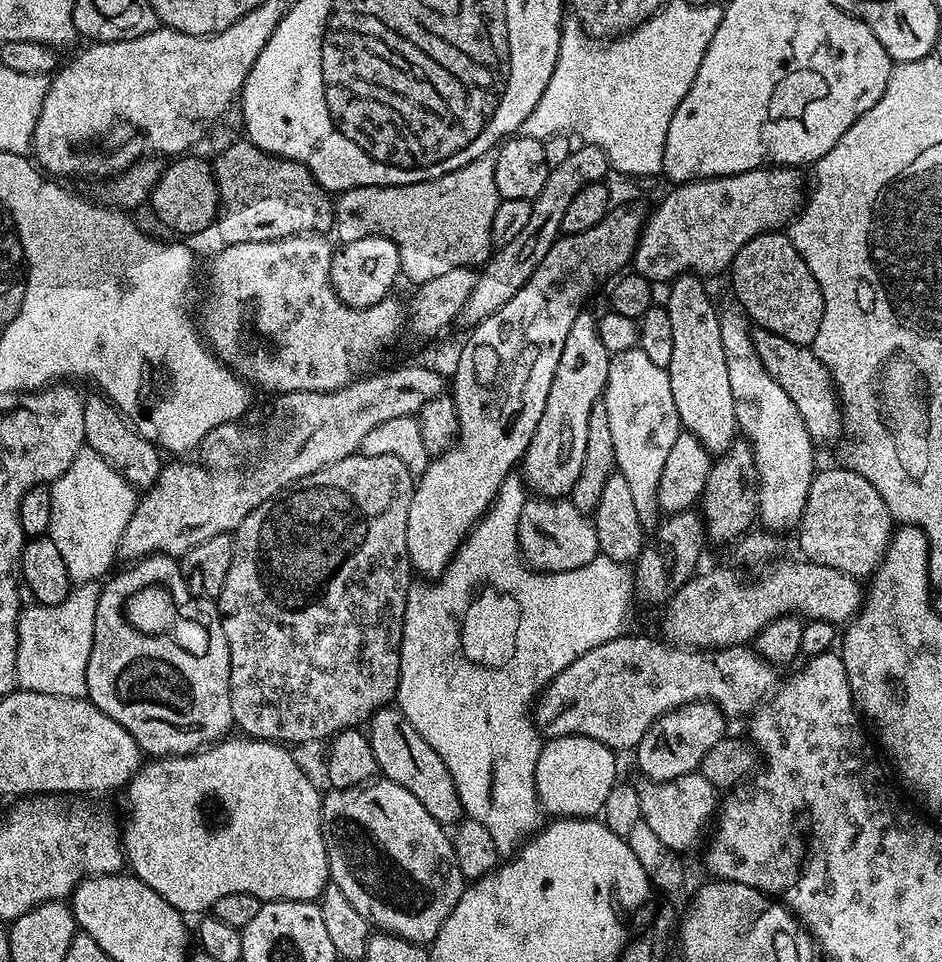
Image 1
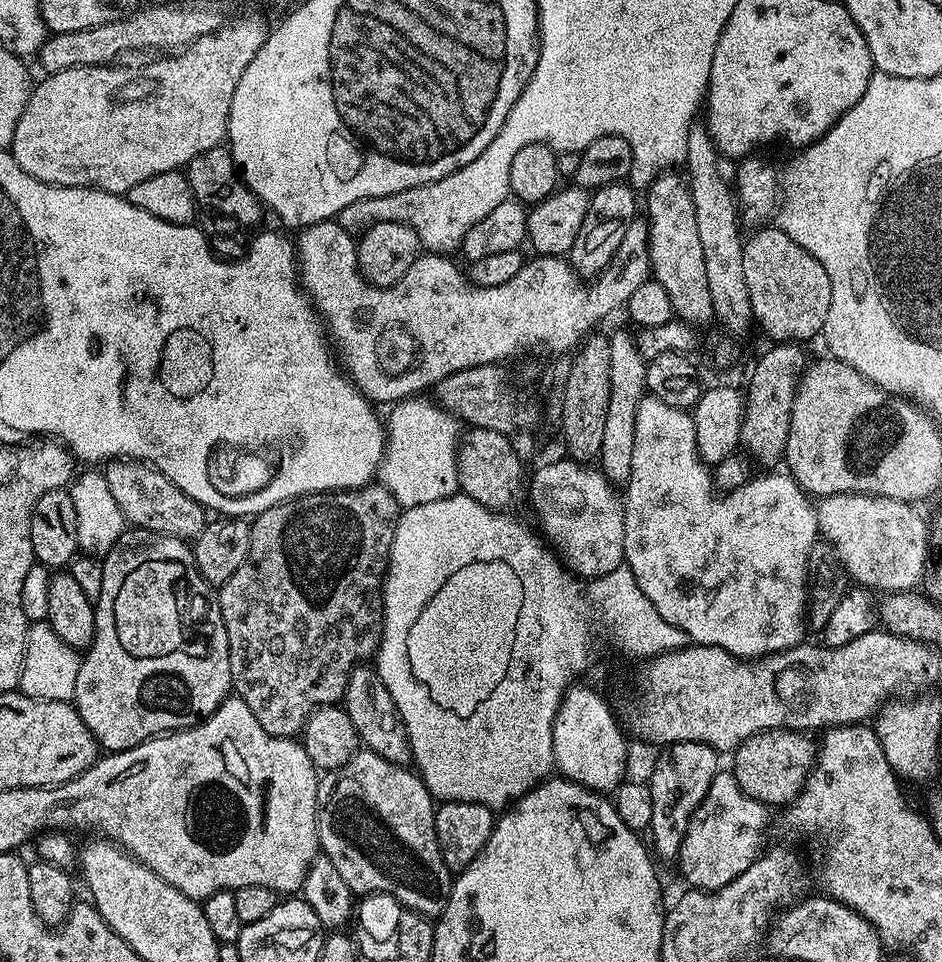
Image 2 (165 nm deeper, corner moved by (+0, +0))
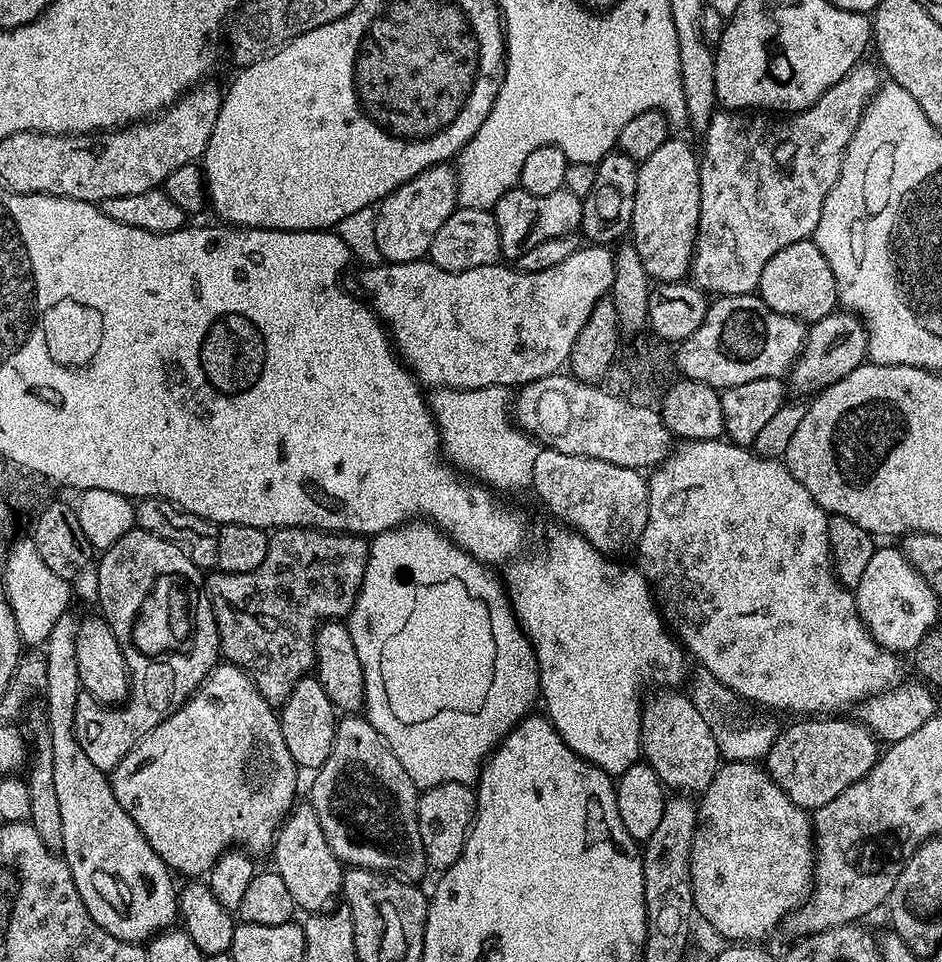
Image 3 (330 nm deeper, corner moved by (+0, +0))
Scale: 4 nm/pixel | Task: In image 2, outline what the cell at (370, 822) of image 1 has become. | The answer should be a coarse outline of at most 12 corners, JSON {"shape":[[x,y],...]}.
{"shape":[[367,750],[319,777],[316,832],[354,894],[438,918],[437,805]]}

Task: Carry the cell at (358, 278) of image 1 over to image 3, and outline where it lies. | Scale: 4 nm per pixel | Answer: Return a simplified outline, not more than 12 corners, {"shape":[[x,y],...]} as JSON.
{"shape":[[430,166],[375,209],[394,264],[425,259],[457,207],[456,169]]}

